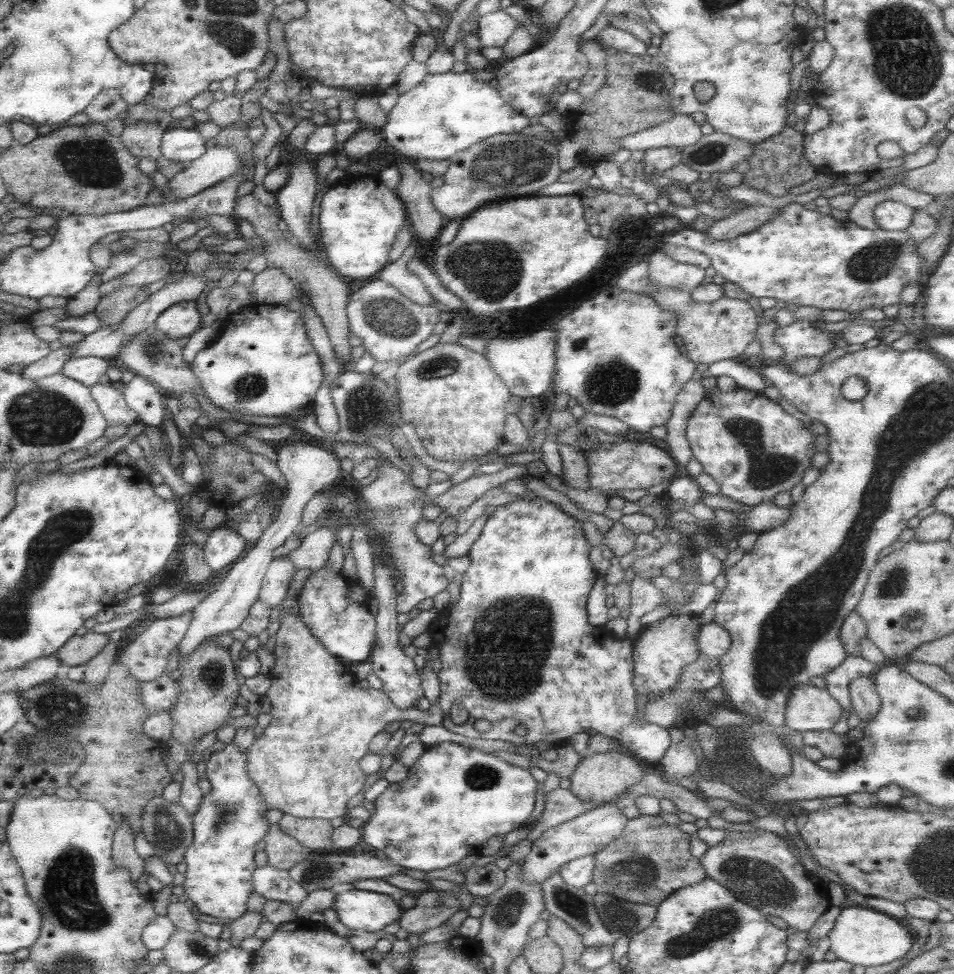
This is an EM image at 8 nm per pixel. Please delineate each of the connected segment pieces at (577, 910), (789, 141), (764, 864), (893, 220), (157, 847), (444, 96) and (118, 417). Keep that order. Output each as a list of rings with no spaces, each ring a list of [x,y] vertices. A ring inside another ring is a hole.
[[[559,873],[551,874],[540,884],[540,890],[543,894],[545,909],[551,915],[561,918],[566,924],[569,924],[582,937],[582,942],[586,948],[592,946],[610,946],[621,936],[620,933],[612,932],[599,917],[596,907],[593,903],[593,896],[584,892],[584,889],[576,888],[566,884]]]
[[[786,126],[780,135],[754,145],[754,153],[747,158],[750,170],[742,176],[742,184],[766,192],[770,196],[784,196],[789,194],[792,188],[813,180],[818,171],[812,168],[805,158],[803,137],[795,128]]]
[[[725,831],[724,840],[711,846],[700,859],[706,876],[723,884],[738,899],[762,914],[782,918],[790,928],[808,931],[832,906],[828,884],[805,870],[790,851],[786,838],[772,831]]]
[[[885,200],[874,207],[873,217],[882,230],[898,232],[908,228],[915,211],[901,202]]]
[[[161,796],[148,801],[141,816],[141,830],[146,840],[154,847],[155,854],[166,865],[178,865],[183,862],[184,854],[193,841],[193,816],[189,815],[180,803],[166,802]]]
[[[466,70],[462,73],[430,74],[418,84],[400,95],[396,106],[388,113],[386,124],[378,131],[382,139],[396,150],[402,156],[426,160],[450,160],[452,156],[468,150],[472,144],[479,143],[482,140],[492,136],[519,133],[530,125],[530,119],[524,116],[522,112],[512,109],[502,95],[490,86],[489,82],[476,79],[472,75],[472,70]]]
[[[111,382],[90,387],[90,393],[110,426],[125,424],[129,427],[138,421],[137,412],[128,408],[123,392],[116,390]]]

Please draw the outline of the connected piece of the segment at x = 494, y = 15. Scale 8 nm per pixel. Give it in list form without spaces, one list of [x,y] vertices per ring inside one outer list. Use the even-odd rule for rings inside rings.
[[[504,9],[496,10],[481,16],[477,28],[477,36],[483,47],[496,46],[502,48],[516,30],[517,20]]]

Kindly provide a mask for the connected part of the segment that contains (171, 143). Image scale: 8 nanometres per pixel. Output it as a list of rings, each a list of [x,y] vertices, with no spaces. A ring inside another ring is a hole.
[[[170,126],[161,140],[161,156],[182,163],[185,168],[202,157],[207,150],[204,138],[195,129]]]

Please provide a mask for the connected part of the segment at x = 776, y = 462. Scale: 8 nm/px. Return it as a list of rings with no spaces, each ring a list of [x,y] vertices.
[[[718,388],[707,394],[688,419],[686,436],[693,452],[693,458],[703,466],[703,472],[710,474],[719,484],[722,496],[731,498],[746,506],[756,506],[774,500],[780,492],[790,492],[812,466],[812,457],[817,453],[814,447],[817,429],[810,428],[803,421],[782,409],[778,402],[766,398],[762,393],[748,393],[740,388],[722,392]]]

